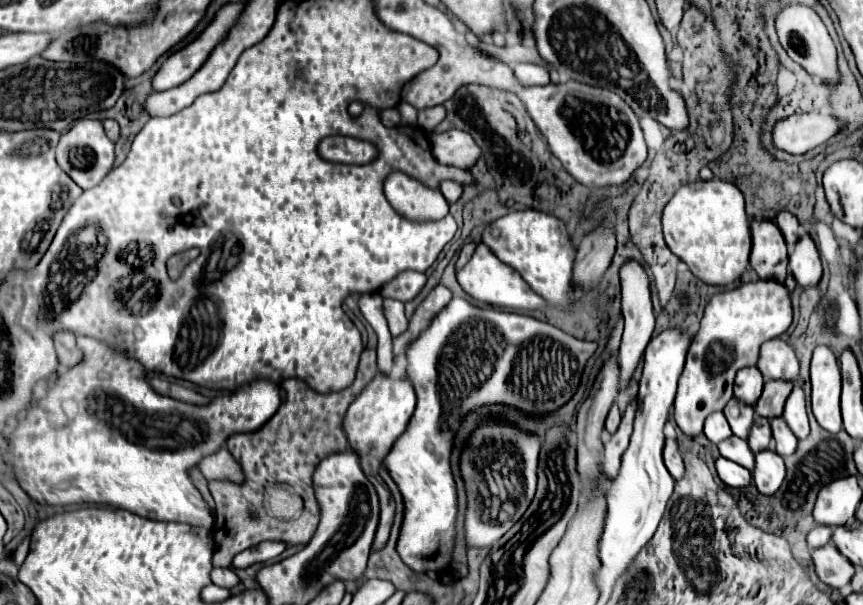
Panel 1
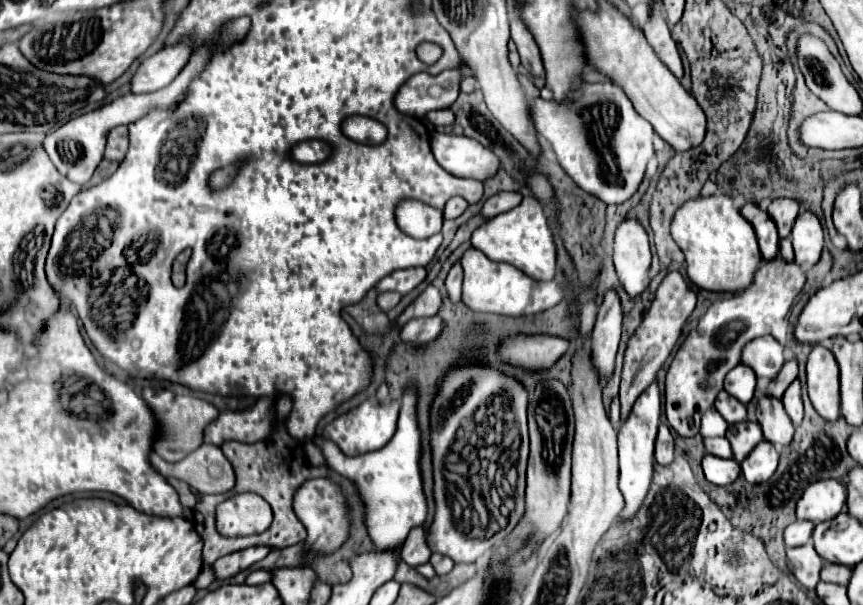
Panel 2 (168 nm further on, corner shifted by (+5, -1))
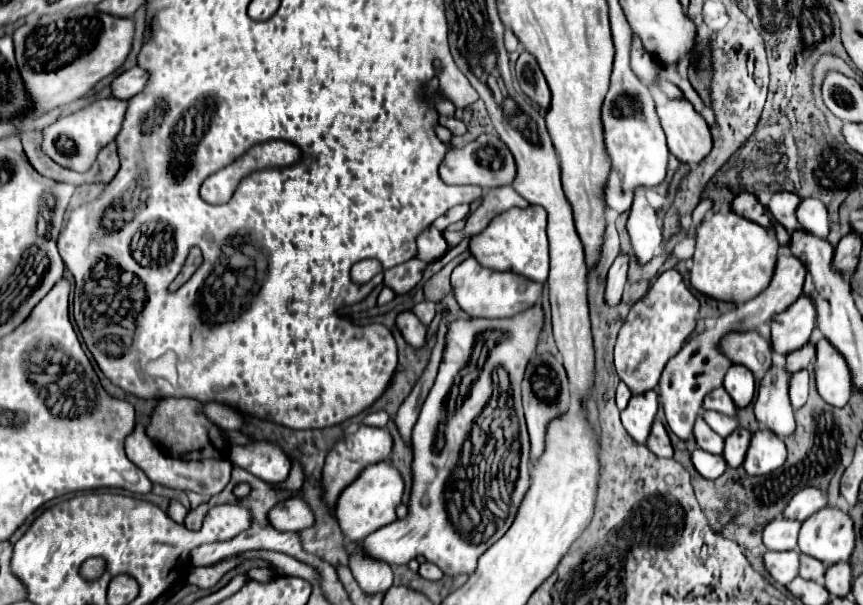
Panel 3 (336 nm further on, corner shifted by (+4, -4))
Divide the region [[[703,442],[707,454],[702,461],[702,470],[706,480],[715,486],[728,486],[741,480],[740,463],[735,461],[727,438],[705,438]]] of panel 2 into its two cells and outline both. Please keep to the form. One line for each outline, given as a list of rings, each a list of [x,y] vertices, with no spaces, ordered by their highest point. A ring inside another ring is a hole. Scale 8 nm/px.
[[[726,437],[705,438],[703,442],[707,454],[718,458],[734,459],[731,443],[727,441]]]
[[[706,454],[702,461],[702,470],[706,480],[715,486],[728,486],[741,480],[742,470],[740,463],[735,459],[718,458]]]

